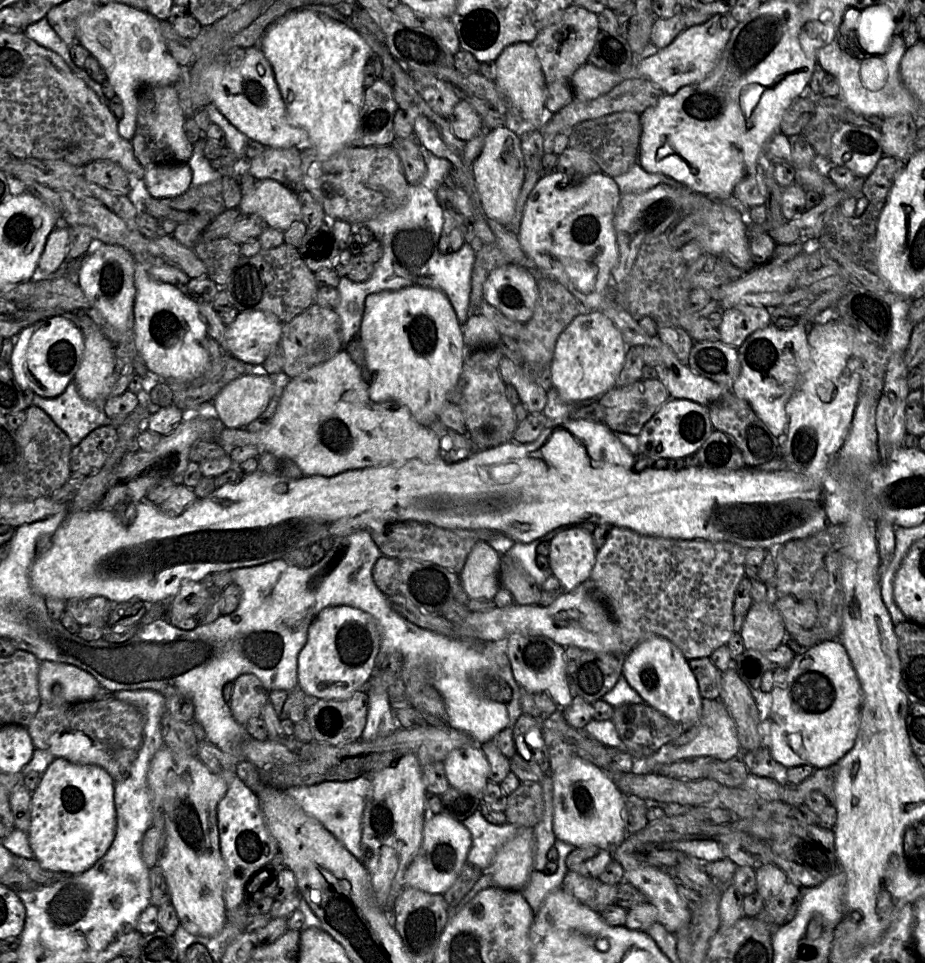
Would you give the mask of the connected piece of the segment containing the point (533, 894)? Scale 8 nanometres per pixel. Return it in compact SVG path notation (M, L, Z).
M556 839L554 847L559 853L558 868L554 874L546 874L543 871L534 869L524 887L520 890L532 910L536 914L544 902L546 896L562 887L564 876L568 871L566 859L576 846L563 840Z

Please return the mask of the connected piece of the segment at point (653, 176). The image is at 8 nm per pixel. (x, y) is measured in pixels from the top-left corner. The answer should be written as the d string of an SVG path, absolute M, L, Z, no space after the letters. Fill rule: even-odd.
M636 163L627 172L619 176L615 176L615 183L619 187L620 194L643 192L658 184L669 184L675 188L687 187L672 177L662 173L650 173Z

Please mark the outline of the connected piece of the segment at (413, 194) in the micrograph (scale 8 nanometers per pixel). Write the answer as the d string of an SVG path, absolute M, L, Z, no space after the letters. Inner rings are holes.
M423 146L421 150L427 164L423 180L417 185L408 184L407 197L401 206L383 212L364 223L383 248L383 256L375 265L373 274L361 283L353 282L347 277L341 277L339 280L339 303L335 312L341 319L342 349L359 333L365 299L372 293L397 291L410 286L436 289L446 295L461 325L469 317L471 273L475 261L471 243L464 243L459 251L446 255L438 248L444 217L443 210L436 200L436 190L443 184L443 178L452 164L447 159L428 152Z

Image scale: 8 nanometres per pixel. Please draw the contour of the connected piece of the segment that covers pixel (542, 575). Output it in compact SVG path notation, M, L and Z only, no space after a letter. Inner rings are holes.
M558 527L530 543L516 542L516 544L506 553L508 556L516 560L540 587L552 572L551 570L541 570L537 567L536 549L540 543L552 540L560 532L561 528Z

